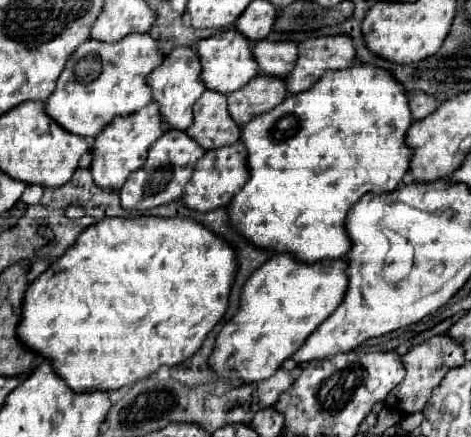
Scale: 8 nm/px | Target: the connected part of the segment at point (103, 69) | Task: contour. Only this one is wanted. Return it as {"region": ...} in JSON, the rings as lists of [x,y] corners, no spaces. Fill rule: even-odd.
{"region":[[[131,34],[115,44],[87,40],[69,56],[55,92],[45,100],[45,112],[63,130],[93,138],[115,116],[129,116],[151,102],[151,88],[147,88],[145,78],[159,64],[161,54],[157,50],[157,40],[149,34]]]}

